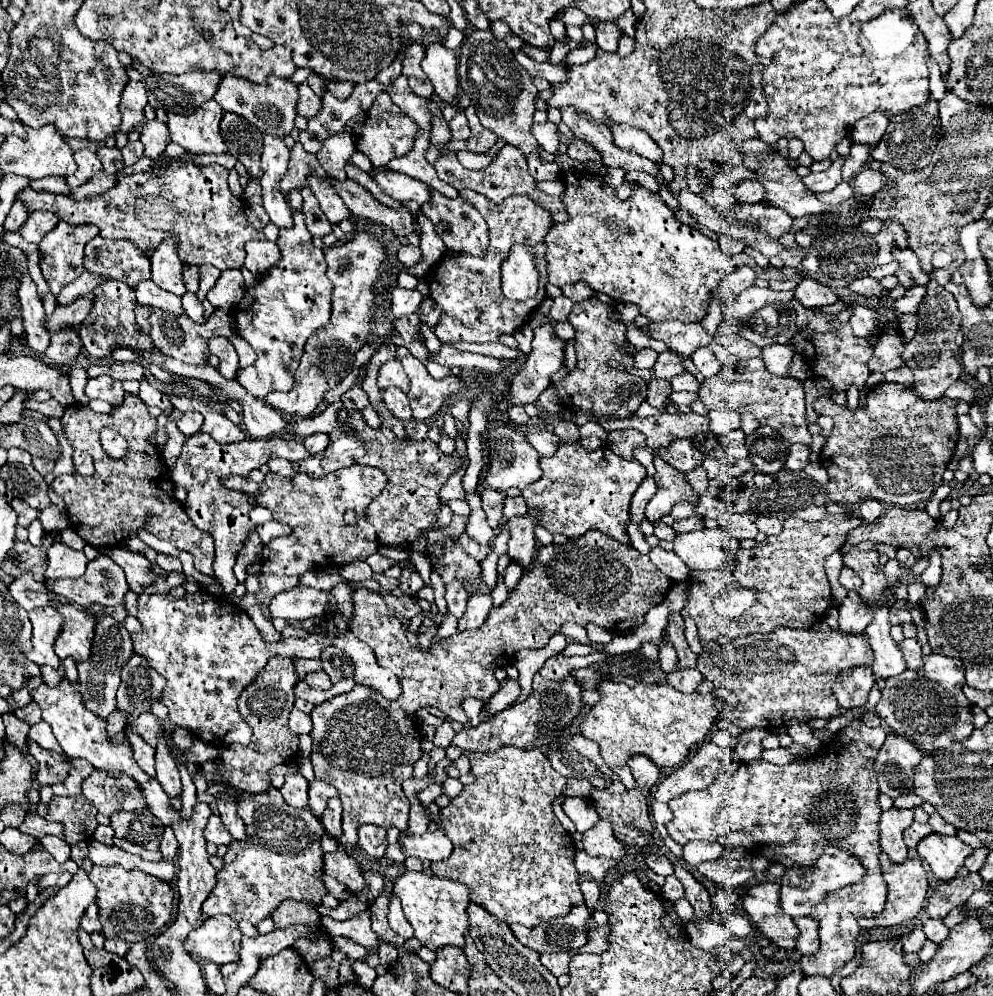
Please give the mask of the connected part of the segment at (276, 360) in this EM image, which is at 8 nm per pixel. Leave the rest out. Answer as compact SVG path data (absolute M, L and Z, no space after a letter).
M294 212L294 224L290 228L280 228L280 236L278 236L276 244L282 250L280 262L276 266L272 266L268 272L264 272L258 286L248 288L244 298L236 306L236 330L254 348L254 352L258 356L252 366L248 366L236 374L236 380L256 398L264 398L266 394L270 394L274 390L284 392L284 390L292 388L294 372L304 354L304 344L320 326L328 324L330 308L332 308L332 284L326 278L324 250L320 250L312 244L312 236L306 230L302 212Z

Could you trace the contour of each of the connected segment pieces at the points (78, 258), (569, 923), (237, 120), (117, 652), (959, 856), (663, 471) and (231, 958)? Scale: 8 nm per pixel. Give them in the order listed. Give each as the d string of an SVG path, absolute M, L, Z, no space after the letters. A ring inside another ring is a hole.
M58 222L54 230L50 230L42 242L38 244L42 256L40 256L40 268L42 276L50 286L50 292L54 296L60 294L64 286L74 282L82 272L84 272L84 246L98 234L98 228L92 224L82 224L82 226L72 226L68 222Z
M576 906L566 916L538 924L534 928L520 924L510 924L510 928L524 946L534 948L536 952L568 952L588 944L590 920L592 912L586 906Z
M224 112L224 118L220 122L220 132L224 142L228 144L228 152L246 166L248 174L254 180L260 180L262 178L262 168L260 168L262 132L254 124L248 124L248 120L232 112Z
M100 616L96 622L96 640L92 644L92 656L84 664L78 664L78 684L82 702L96 716L108 718L116 710L114 694L120 684L120 668L128 662L130 654L132 654L132 640L124 624L114 622L110 616L108 618Z
M932 832L918 842L920 858L932 868L932 872L940 880L956 878L958 868L964 864L970 852L972 848L958 836L944 836Z
M658 456L654 458L654 466L656 466L654 480L656 480L658 490L646 506L646 518L650 522L656 522L662 516L670 514L672 506L678 502L690 502L690 504L698 502L698 494L688 484L688 480L684 480L682 472L674 470Z
M230 916L206 918L200 928L192 930L186 940L186 950L200 960L214 962L218 966L236 962L240 952L240 928Z

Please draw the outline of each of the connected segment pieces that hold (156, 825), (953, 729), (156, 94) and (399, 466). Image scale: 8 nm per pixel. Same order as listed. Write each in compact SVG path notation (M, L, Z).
M148 810L142 812L116 812L110 816L110 826L116 838L124 838L146 850L158 850L164 826Z
M928 654L924 656L924 666L916 670L906 670L900 676L888 678L882 698L876 706L876 716L888 728L906 740L912 740L922 752L930 754L940 748L948 748L954 742L966 740L972 730L972 706L966 700L964 692L964 666L960 660Z
M194 70L180 76L150 72L150 76L144 80L148 104L152 108L164 108L166 112L192 114L196 106L204 104L204 100L210 100L216 94L220 76L220 72L206 70Z
M340 410L340 428L332 432L330 444L320 456L310 456L308 460L294 462L296 472L304 472L314 478L324 478L332 470L344 468L348 464L372 464L388 474L388 486L380 496L368 506L368 522L376 528L380 546L410 546L422 532L430 530L442 508L440 488L450 480L450 476L468 460L460 454L444 454L432 440L402 440L392 430L374 430L366 424L362 412Z

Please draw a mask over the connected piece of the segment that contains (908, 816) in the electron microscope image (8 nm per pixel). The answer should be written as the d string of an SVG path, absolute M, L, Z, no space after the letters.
M890 808L882 812L880 818L880 846L890 856L892 862L904 862L908 848L902 840L902 832L912 824L914 812Z

